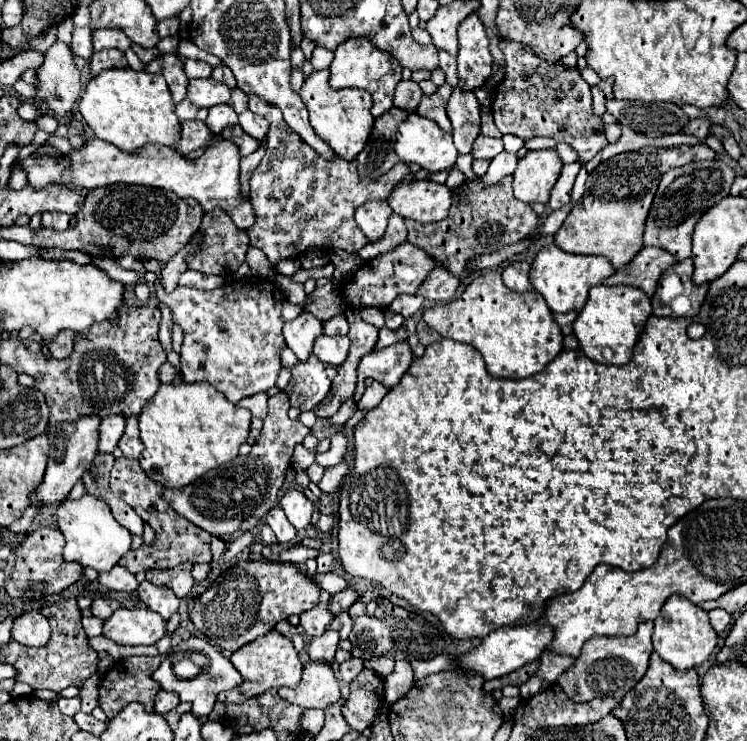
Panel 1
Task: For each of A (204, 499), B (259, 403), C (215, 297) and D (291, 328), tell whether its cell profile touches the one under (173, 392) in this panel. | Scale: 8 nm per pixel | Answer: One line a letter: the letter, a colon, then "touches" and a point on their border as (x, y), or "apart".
A: touches (201, 477)
B: touches (245, 408)
C: touches (214, 387)
D: apart

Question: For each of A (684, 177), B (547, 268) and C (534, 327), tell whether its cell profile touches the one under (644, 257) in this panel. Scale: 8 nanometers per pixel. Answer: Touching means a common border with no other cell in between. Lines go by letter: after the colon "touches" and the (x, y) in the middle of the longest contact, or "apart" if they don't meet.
A: touches (662, 249)
B: touches (608, 276)
C: apart

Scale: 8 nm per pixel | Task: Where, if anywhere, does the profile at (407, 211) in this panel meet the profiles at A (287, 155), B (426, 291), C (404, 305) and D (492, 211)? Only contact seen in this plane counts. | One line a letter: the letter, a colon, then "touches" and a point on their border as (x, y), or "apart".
A: touches (394, 188)
B: apart
C: apart
D: touches (432, 222)

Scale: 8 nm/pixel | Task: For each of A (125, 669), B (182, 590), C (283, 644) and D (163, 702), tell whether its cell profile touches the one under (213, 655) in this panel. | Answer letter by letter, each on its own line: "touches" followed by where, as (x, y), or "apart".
A: touches (154, 679)
B: apart
C: touches (237, 685)
D: touches (173, 691)

